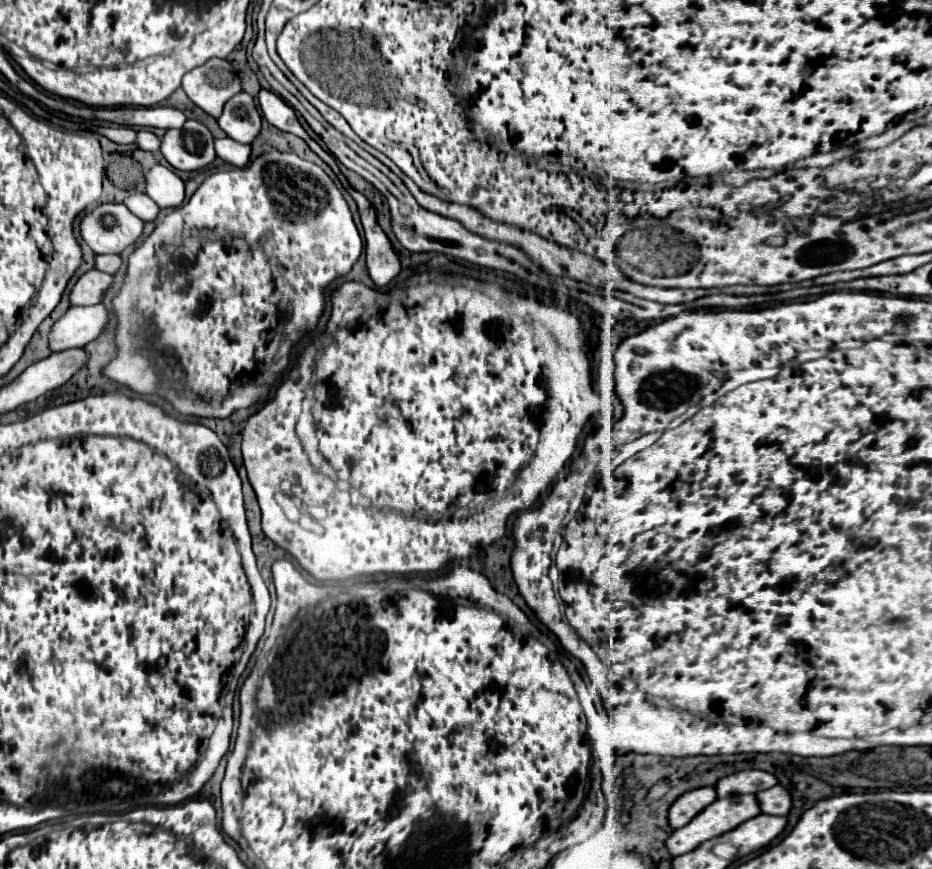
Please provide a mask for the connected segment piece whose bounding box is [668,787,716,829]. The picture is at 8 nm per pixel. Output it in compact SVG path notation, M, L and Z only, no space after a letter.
M700 787L684 793L674 801L670 807L670 827L680 829L688 825L702 809L706 809L712 801L716 801L716 789L714 787Z

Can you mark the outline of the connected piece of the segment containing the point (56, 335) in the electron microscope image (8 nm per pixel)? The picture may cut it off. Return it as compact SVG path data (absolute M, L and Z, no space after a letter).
M102 303L92 307L70 307L50 331L50 349L64 351L70 347L84 347L98 339L106 325L108 309Z

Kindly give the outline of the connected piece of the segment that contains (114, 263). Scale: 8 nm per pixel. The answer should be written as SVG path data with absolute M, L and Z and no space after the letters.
M98 255L96 257L96 269L104 271L104 273L116 273L122 265L122 259L120 255Z

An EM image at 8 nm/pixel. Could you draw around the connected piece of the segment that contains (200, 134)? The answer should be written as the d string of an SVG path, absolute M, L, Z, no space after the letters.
M186 121L182 129L168 129L162 137L162 155L180 171L198 171L216 159L214 137L200 121Z

